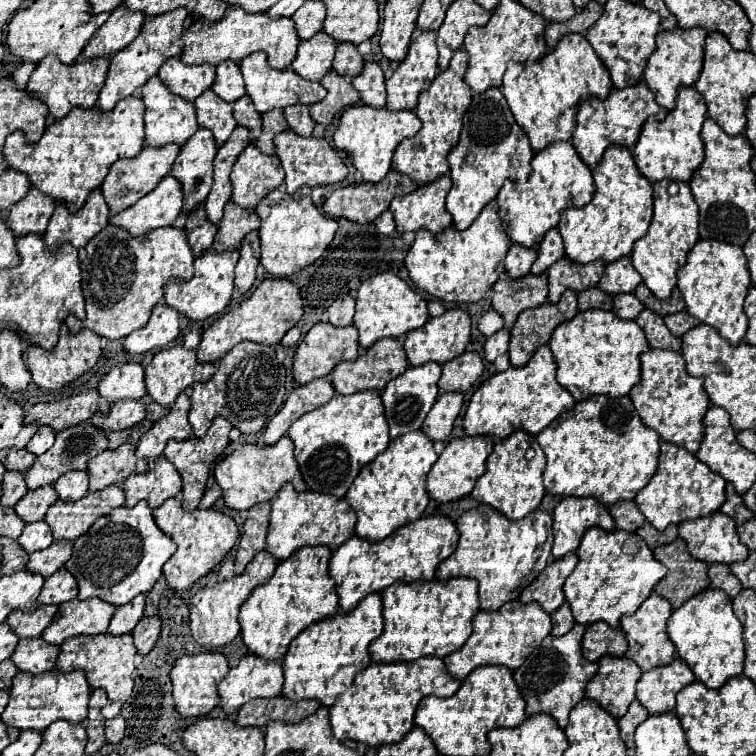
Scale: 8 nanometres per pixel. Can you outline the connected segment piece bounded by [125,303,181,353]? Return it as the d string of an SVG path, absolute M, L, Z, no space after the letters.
M165 303L155 305L149 323L125 337L125 349L129 353L147 353L167 347L179 335L179 319L181 315Z

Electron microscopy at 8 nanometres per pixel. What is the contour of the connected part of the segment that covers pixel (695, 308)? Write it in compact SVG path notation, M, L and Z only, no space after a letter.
M699 239L689 251L685 267L677 271L677 289L681 291L687 311L701 323L707 323L719 331L725 341L737 345L747 331L747 317L743 311L743 299L751 285L747 271L747 257L741 247L725 241Z

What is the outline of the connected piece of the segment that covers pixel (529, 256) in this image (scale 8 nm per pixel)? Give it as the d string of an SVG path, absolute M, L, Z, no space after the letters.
M511 245L509 253L505 257L507 275L513 279L527 275L535 257L537 257L537 249L523 249L523 245Z

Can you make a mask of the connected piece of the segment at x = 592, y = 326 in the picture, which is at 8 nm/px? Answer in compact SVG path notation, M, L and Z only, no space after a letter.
M589 309L579 311L573 319L563 321L551 335L549 347L557 363L557 381L577 399L589 395L623 397L639 383L639 355L649 351L643 329L635 321L625 321L613 311Z

